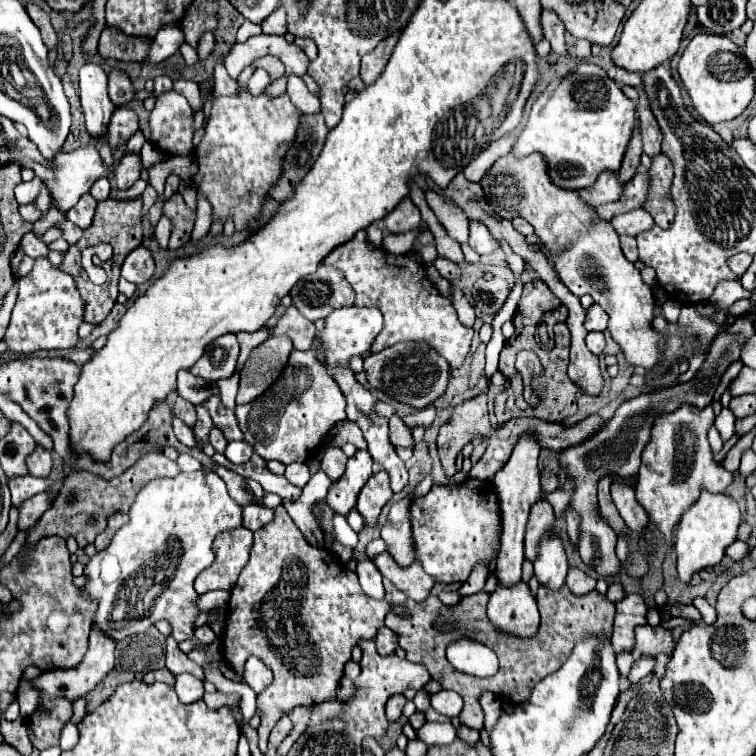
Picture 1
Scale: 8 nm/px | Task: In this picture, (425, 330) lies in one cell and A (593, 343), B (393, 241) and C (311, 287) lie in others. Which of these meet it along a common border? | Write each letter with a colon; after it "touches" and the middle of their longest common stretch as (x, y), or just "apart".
A: apart
B: touches (394, 253)
C: touches (344, 277)

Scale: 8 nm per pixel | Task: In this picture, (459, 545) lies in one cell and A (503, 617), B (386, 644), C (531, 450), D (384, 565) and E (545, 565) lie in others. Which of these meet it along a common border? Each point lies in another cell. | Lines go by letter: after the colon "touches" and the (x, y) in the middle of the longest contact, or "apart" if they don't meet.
A: apart
B: apart
C: touches (501, 515)
D: touches (425, 572)
E: apart

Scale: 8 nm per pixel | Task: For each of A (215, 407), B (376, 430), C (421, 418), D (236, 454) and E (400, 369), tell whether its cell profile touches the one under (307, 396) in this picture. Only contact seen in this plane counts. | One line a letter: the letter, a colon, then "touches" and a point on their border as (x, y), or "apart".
A: touches (238, 424)
B: touches (338, 387)
C: apart
D: touches (249, 444)
E: apart

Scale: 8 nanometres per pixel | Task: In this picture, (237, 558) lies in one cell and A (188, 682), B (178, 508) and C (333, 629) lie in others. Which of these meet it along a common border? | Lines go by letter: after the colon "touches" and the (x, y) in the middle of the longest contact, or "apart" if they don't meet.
A: apart
B: touches (214, 557)
C: touches (246, 562)

